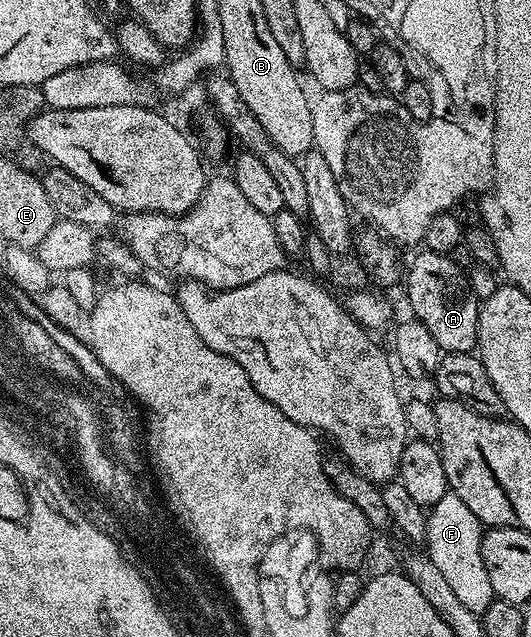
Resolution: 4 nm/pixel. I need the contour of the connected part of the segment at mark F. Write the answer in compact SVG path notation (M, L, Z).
M450 491L436 505L430 506L427 516L427 539L425 553L436 564L438 570L445 575L446 582L453 587L458 599L468 603L483 601L487 603L495 597L493 583L489 583L489 574L485 571L485 563L481 559L481 526L478 519Z

